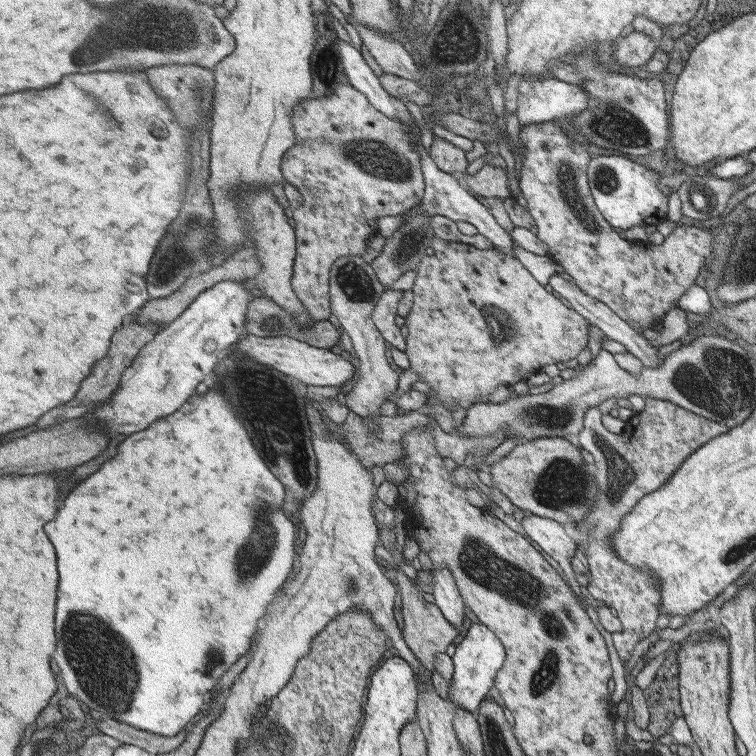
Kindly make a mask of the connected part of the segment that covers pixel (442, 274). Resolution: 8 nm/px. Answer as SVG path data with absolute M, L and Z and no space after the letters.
M431 236L430 247L433 250L433 255L421 254L420 266L415 267L414 270L415 280L410 289L413 292L413 305L409 308L409 314L404 318L404 324L407 326L404 353L407 356L410 370L420 376L421 382L429 385L430 391L426 396L433 396L433 399L449 412L461 408L459 402L470 401L471 404L479 402L482 396L492 393L498 384L510 386L517 384L517 381L524 381L529 373L542 368L545 364L577 360L577 356L581 356L581 352L585 352L585 348L589 348L586 340L587 330L590 327L588 320L570 308L569 303L557 295L558 292L554 290L551 283L541 284L541 280L537 280L537 276L533 276L533 272L529 272L529 268L525 268L525 264L521 264L521 260L501 251L495 251L494 248L479 249L467 243L446 241L435 236Z

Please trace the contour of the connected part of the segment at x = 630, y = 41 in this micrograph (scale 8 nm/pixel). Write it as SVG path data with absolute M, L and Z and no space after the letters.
M632 31L625 38L616 41L615 61L623 67L641 71L654 54L657 44L641 31Z

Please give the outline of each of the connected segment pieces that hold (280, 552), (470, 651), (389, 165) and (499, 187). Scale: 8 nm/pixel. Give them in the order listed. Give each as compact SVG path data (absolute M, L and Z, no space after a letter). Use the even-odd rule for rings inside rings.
M217 388L203 396L193 396L193 400L177 410L177 414L163 417L149 428L129 435L119 446L119 454L109 460L99 474L95 472L85 480L85 484L79 484L79 488L69 494L67 504L59 510L57 520L45 526L57 548L63 576L57 592L57 652L53 660L61 668L59 676L69 695L86 704L96 716L107 716L139 730L163 736L175 736L189 723L196 721L197 715L209 703L221 677L233 664L250 653L251 642L260 628L257 624L259 618L265 616L269 605L276 599L275 592L284 587L283 584L297 569L297 548L302 548L301 536L297 536L297 524L289 520L287 512L281 512L283 502L283 484L267 468L245 426L233 414L231 404Z
M466 622L465 637L455 645L451 656L452 676L448 683L448 700L452 706L461 707L471 713L479 710L481 702L487 698L487 692L495 684L497 671L503 666L507 654L496 633L484 624Z
M349 84L339 85L337 91L329 93L328 96L323 96L322 98L313 98L313 96L311 96L309 100L300 102L298 106L293 108L293 124L295 124L299 141L297 141L295 147L291 147L291 150L287 152L285 164L281 166L281 170L283 170L285 178L287 178L287 182L291 182L293 186L297 186L297 188L303 192L305 202L303 202L301 208L289 210L289 212L293 212L293 216L295 216L295 218L292 219L297 222L297 258L295 259L292 284L299 298L303 301L309 313L312 314L312 320L314 322L324 321L329 318L330 314L333 314L331 301L331 282L333 282L331 279L331 267L333 267L333 263L342 256L363 254L363 250L365 250L365 240L375 232L375 220L377 220L379 216L395 216L399 213L406 212L418 204L420 198L423 196L424 179L421 172L419 172L420 154L417 154L417 152L413 150L413 142L415 142L415 134L418 134L418 129L413 129L413 135L411 135L411 129L409 129L405 123L401 123L399 119L391 119L391 117L377 110L375 106L367 100L364 93L359 92ZM411 166L417 166L417 172L413 172Z
M495 163L483 164L473 176L466 173L465 176L457 176L458 180L461 179L461 182L463 182L463 186L468 193L502 200L510 196L510 192L507 191L509 182L506 173Z

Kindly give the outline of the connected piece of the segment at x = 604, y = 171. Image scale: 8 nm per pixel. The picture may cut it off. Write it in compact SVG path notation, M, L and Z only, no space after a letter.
M599 155L590 157L587 172L593 202L613 229L625 231L631 226L655 225L666 219L667 196L656 190L659 177L655 171L623 155Z

